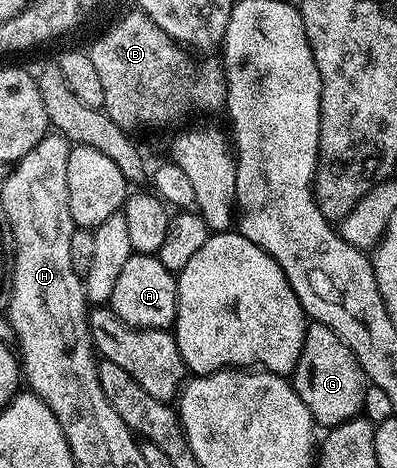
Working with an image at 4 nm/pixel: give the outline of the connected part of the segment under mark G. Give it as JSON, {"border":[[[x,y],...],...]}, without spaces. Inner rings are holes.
{"border":[[[320,321],[308,324],[301,347],[301,359],[297,359],[293,374],[293,384],[301,403],[309,407],[311,420],[316,426],[340,425],[362,414],[363,396],[368,387],[363,369],[357,363],[354,351]]]}

